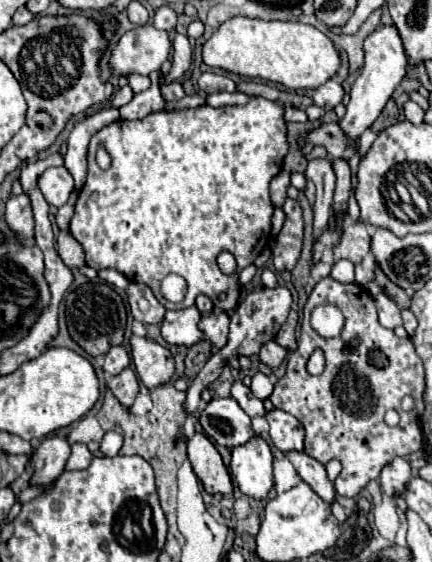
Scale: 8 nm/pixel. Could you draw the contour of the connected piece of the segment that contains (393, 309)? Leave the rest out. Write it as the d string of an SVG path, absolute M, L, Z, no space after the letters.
M383 292L375 296L375 304L377 304L377 310L379 310L379 322L381 326L385 328L397 328L401 326L401 312L399 312L399 306L387 298Z

